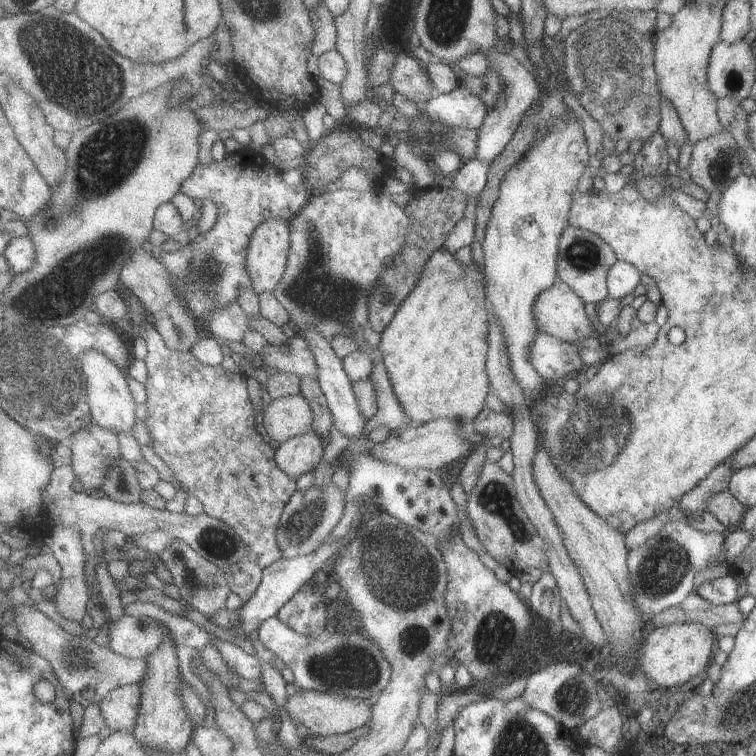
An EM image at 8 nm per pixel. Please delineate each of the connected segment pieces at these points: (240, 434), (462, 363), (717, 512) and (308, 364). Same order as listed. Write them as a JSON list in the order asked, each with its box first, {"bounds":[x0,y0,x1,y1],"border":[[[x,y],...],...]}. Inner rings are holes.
[{"bounds":[117,284,297,568],"border":[[[121,284],[117,286],[117,291],[128,304],[128,319],[135,324],[135,328],[138,327],[139,336],[146,340],[148,346],[145,357],[149,369],[149,380],[146,382],[148,416],[144,422],[153,440],[151,445],[176,476],[178,484],[174,486],[197,498],[207,514],[232,526],[246,542],[250,550],[249,560],[259,563],[263,568],[271,566],[282,558],[278,530],[286,504],[297,492],[297,482],[279,466],[277,450],[271,448],[257,430],[255,406],[251,402],[245,376],[243,379],[238,371],[229,374],[221,365],[214,367],[205,364],[193,351],[184,353],[169,350],[156,327],[151,328],[143,322],[143,314],[147,310],[141,300],[127,288],[126,294],[120,289],[123,289]]]},{"bounds":[378,249,491,423],"border":[[[445,249],[435,250],[427,259],[420,277],[414,286],[414,289],[406,296],[402,304],[399,305],[393,320],[380,332],[380,341],[378,350],[382,356],[382,363],[386,368],[389,382],[392,386],[393,394],[401,407],[402,413],[408,421],[413,423],[426,423],[435,419],[446,418],[450,421],[459,421],[461,423],[472,422],[477,413],[484,407],[485,397],[491,393],[489,388],[490,382],[486,373],[486,354],[487,354],[487,331],[488,331],[488,309],[487,302],[484,298],[485,276],[478,271],[475,265],[471,264],[468,268],[461,267]]]},{"bounds":[706,489,746,532],"border":[[[727,489],[714,494],[706,504],[706,510],[722,524],[724,532],[739,526],[746,509]]]},{"bounds":[259,336,318,377],"border":[[[301,336],[290,338],[289,350],[275,345],[267,345],[259,354],[267,367],[267,372],[278,371],[288,375],[307,377],[318,376],[318,364],[307,341]]]}]

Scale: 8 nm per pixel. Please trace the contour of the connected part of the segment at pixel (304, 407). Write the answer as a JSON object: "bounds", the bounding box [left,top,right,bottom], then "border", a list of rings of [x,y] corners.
{"bounds":[263,394,313,443],"border":[[[303,394],[274,399],[263,412],[266,432],[279,443],[313,431],[313,408]]]}

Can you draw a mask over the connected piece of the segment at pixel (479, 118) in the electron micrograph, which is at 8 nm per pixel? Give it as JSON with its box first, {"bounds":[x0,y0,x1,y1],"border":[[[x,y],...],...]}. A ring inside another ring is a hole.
{"bounds":[417,86,488,129],"border":[[[459,86],[447,94],[435,93],[426,103],[419,103],[417,108],[430,121],[439,122],[443,126],[459,129],[478,129],[488,113],[483,101],[476,94],[470,93],[467,87]]]}

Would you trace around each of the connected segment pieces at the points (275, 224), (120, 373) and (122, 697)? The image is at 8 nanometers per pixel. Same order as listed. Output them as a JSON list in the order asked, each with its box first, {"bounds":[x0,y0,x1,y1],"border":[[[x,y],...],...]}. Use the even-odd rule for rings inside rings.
[{"bounds":[247,219,292,295],"border":[[[271,219],[255,229],[247,266],[258,295],[274,292],[285,276],[291,248],[292,220]]]},{"bounds":[79,349,137,433],"border":[[[89,349],[79,355],[82,369],[86,374],[88,385],[88,401],[91,406],[93,422],[102,427],[119,433],[131,433],[137,422],[137,405],[131,390],[129,390],[129,374],[126,370],[115,364],[107,353],[99,349]]]},{"bounds":[99,684,142,732],"border":[[[138,684],[113,689],[99,706],[109,728],[134,732],[142,708],[142,688]]]}]

